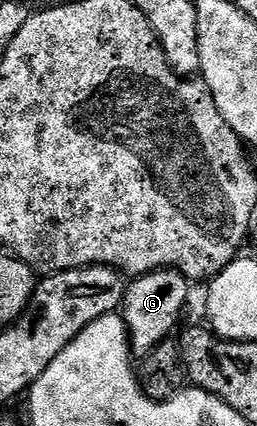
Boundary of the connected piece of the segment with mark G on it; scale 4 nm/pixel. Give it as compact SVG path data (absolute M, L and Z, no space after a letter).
M157 268L143 276L133 277L126 285L122 299L120 315L126 324L126 333L130 336L130 350L135 357L141 358L160 342L171 339L174 327L186 308L186 299L190 296L191 281L178 268Z

